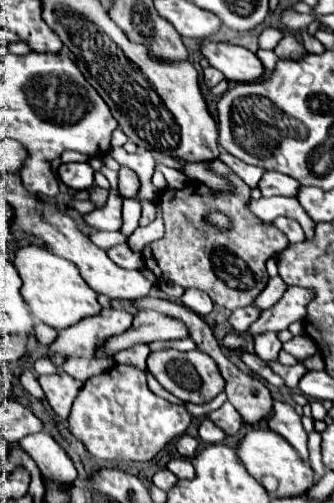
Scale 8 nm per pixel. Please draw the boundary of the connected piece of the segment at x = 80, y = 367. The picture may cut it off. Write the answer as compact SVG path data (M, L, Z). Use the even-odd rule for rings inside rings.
M68 360L62 366L62 370L80 382L86 382L90 376L102 374L104 370L110 370L114 364L114 360Z

